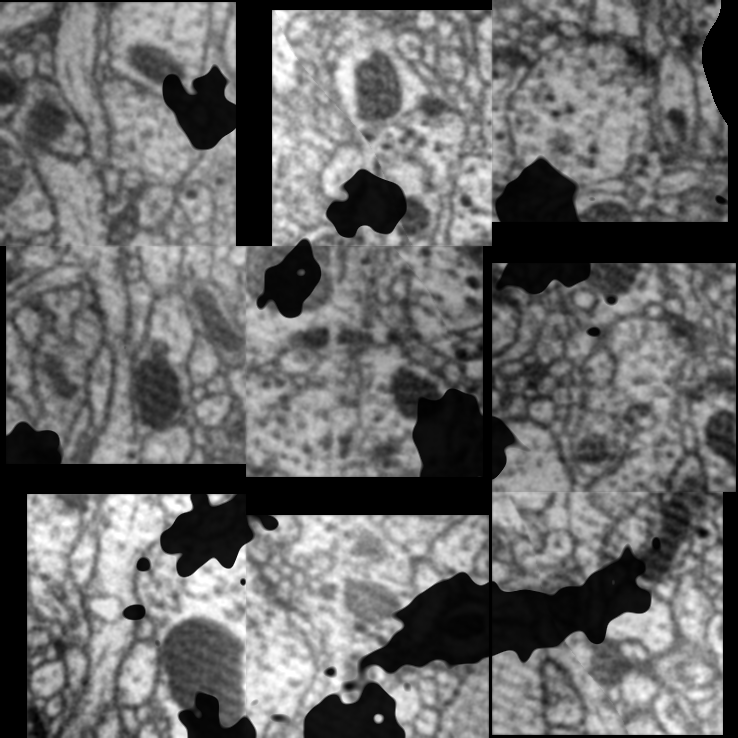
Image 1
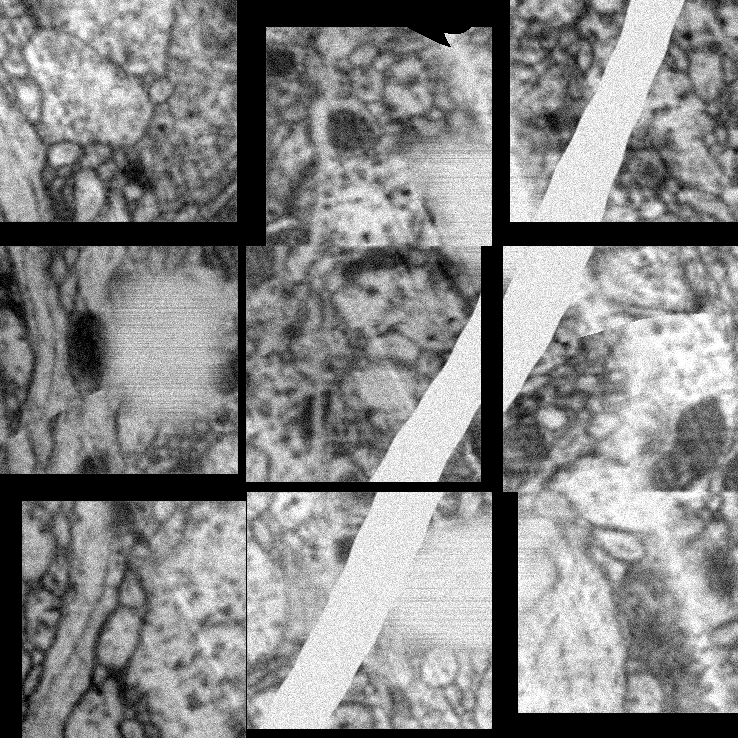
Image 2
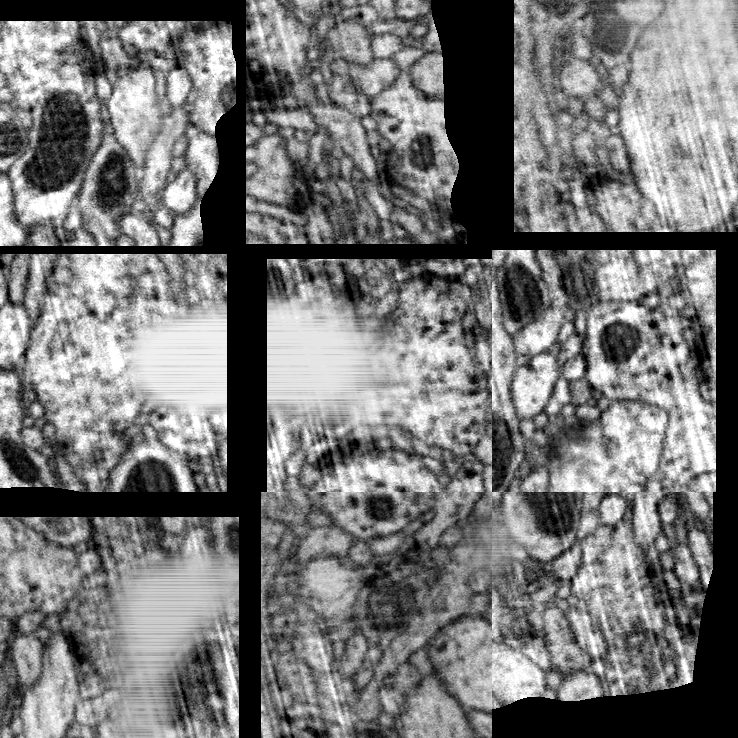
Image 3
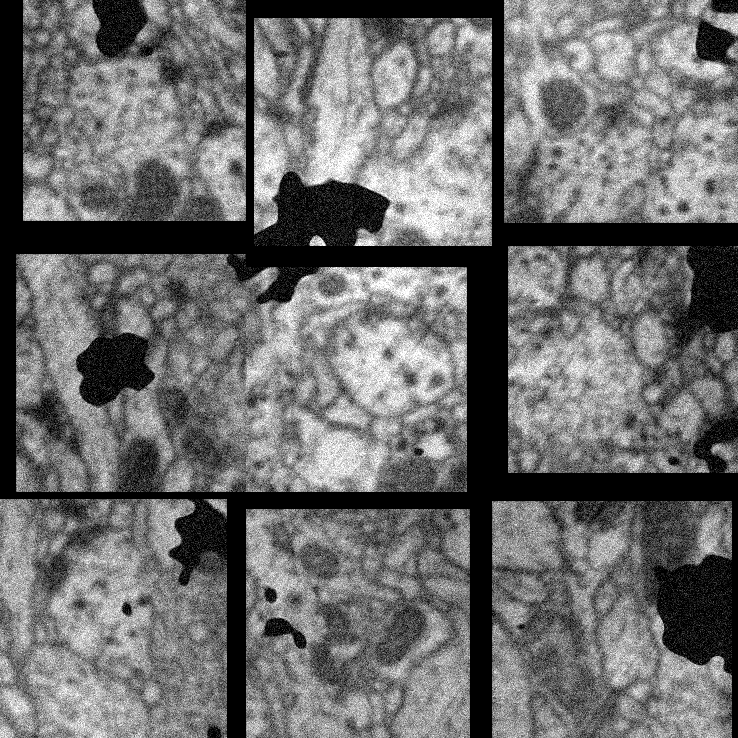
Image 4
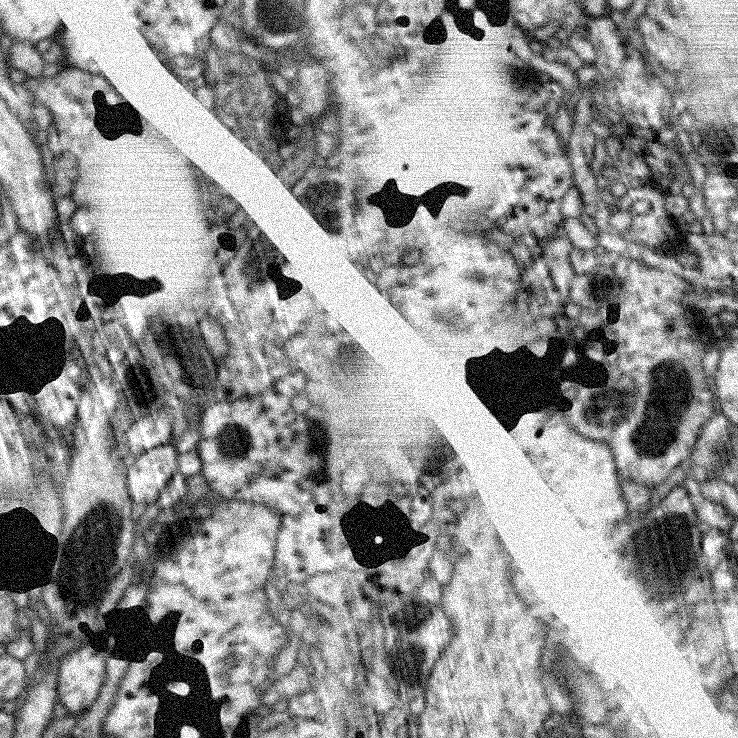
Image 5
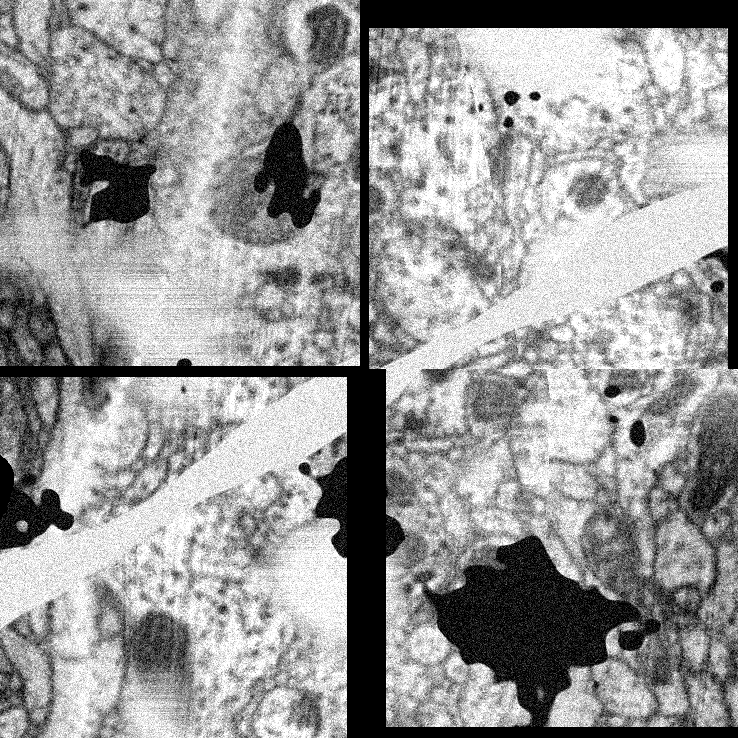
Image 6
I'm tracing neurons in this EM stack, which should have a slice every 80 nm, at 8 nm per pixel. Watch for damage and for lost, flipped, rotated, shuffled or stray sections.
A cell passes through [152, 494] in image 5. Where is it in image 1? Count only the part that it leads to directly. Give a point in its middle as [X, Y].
[164, 453]

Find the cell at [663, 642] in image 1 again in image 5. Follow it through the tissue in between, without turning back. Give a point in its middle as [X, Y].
[650, 564]

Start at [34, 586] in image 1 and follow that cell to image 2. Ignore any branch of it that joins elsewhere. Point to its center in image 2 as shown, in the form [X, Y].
[42, 611]

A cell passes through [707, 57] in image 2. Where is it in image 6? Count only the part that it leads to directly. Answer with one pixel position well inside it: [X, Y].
[668, 57]

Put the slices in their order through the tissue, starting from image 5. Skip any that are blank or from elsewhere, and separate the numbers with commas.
5, 3, 2, 4, 6, 1

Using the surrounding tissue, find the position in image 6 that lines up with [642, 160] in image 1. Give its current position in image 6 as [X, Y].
[630, 131]

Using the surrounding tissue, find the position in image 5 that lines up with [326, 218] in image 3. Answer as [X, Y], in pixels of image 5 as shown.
[704, 266]

